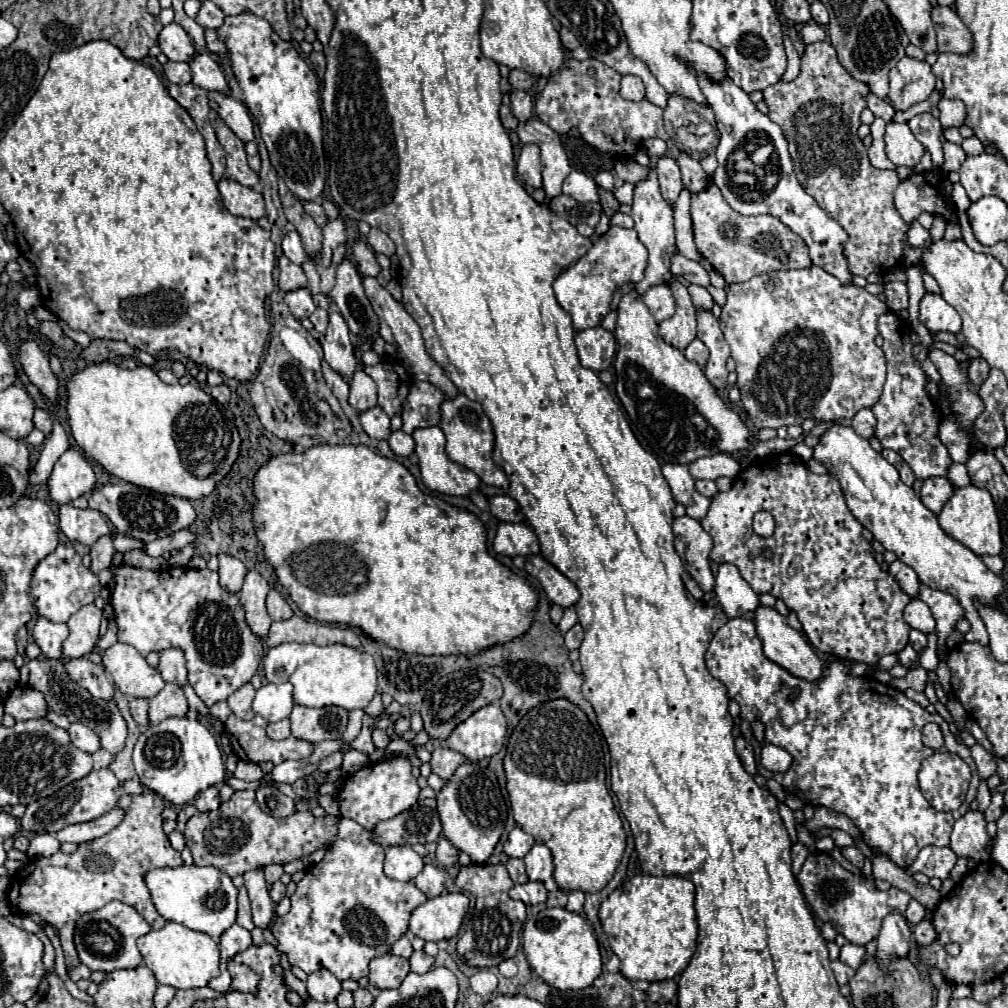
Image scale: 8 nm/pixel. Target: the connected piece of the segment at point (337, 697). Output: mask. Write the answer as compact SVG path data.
M286 642L274 646L264 656L264 674L268 682L280 684L292 682L294 686L294 702L308 708L322 706L340 706L346 710L366 708L372 696L376 694L376 664L374 658L356 648L348 648L344 644L332 646L316 646L316 644L296 644Z

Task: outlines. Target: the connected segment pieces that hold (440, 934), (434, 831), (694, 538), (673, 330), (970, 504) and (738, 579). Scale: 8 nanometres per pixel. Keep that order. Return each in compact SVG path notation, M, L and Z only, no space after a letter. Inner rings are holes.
M440 894L418 906L410 918L410 930L422 940L448 940L458 934L468 910L468 898L458 894Z
M420 800L410 810L396 818L382 820L372 828L372 842L384 848L404 844L430 844L438 842L442 828L436 812L436 800Z
M690 516L674 518L674 548L686 562L686 570L700 584L704 592L714 588L714 576L710 570L710 550L712 538L704 532L702 524Z
M672 280L670 288L678 308L672 318L660 322L660 336L670 346L684 350L696 338L696 310L686 286L682 286L678 280Z
M974 484L956 488L952 498L944 504L942 512L938 514L938 522L944 532L952 534L958 542L968 546L974 554L1000 554L1002 542L1000 542L1000 524L996 516L996 508L992 502L992 496L986 488L978 488Z
M720 564L716 574L716 588L714 588L720 606L730 618L738 618L744 612L756 610L758 594L750 588L750 584L740 576L734 564Z

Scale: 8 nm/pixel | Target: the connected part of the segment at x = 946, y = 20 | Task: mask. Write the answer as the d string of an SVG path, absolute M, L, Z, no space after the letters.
M934 4L932 22L938 36L938 52L968 54L968 50L972 50L972 34L952 8Z

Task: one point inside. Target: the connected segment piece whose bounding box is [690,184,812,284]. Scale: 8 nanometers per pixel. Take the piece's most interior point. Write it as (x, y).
(740, 247)

